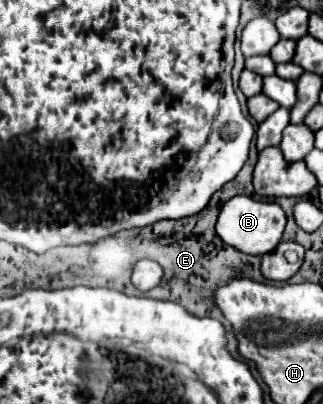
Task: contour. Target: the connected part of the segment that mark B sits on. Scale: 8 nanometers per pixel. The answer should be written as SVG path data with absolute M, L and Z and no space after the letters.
M235 196L229 202L225 202L217 220L217 234L225 244L237 248L239 252L257 256L271 252L281 242L283 230L285 230L283 208L273 202L253 200L251 196Z

